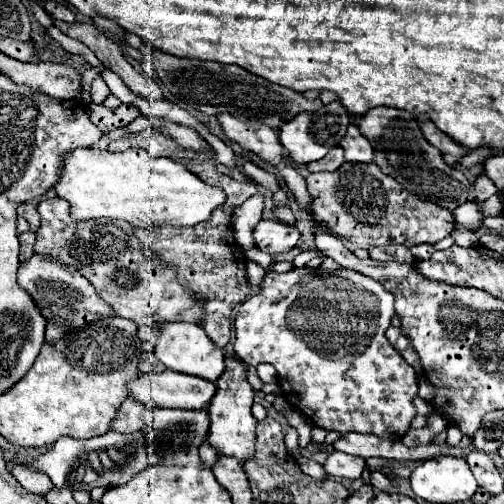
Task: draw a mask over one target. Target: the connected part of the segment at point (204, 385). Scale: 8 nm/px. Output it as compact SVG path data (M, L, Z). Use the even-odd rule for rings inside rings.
M169 369L139 375L127 385L127 389L129 399L135 399L147 407L205 409L215 395L215 383Z

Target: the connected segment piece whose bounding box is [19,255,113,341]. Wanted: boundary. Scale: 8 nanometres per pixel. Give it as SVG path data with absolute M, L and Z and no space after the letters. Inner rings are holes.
M33 255L31 259L19 265L19 285L33 297L43 317L47 319L47 331L45 331L47 341L55 341L65 333L69 333L71 329L79 329L99 317L113 315L111 307L105 305L101 297L97 297L91 283L79 271L47 255Z

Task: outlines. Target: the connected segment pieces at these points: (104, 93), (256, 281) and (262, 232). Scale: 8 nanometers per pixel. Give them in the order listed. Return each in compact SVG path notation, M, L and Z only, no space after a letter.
M101 75L91 83L89 97L91 97L91 103L95 103L95 105L101 105L101 103L109 97L109 87L107 87L105 81L101 79Z
M253 261L247 263L247 277L249 277L249 283L253 283L253 285L261 285L265 273L267 273L267 271L265 271L261 265L257 265L257 263L253 263Z
M261 221L253 231L257 247L265 253L277 255L291 251L299 241L299 231L281 221Z

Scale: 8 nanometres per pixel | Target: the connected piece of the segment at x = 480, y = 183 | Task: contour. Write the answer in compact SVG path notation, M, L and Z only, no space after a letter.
M481 175L481 177L477 177L477 181L475 181L475 193L477 193L477 201L485 201L485 199L489 199L491 195L495 195L497 189L495 189L495 185L493 185L493 181L491 181L489 177Z

